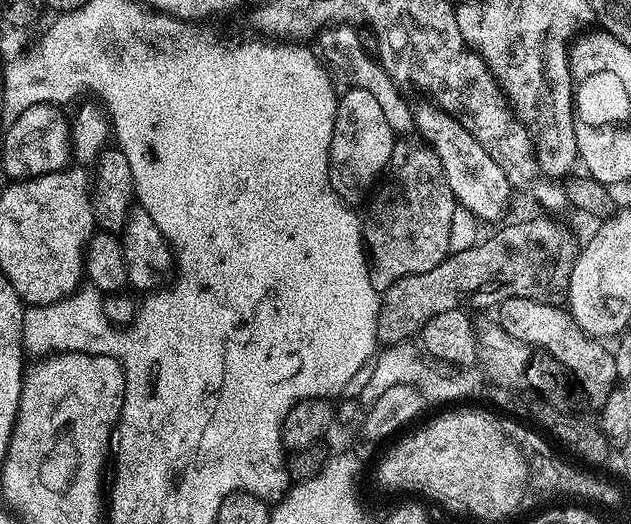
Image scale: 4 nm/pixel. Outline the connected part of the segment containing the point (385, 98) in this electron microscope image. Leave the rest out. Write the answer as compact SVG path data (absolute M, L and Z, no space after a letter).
M341 24L337 28L329 28L321 33L319 37L319 56L322 61L334 73L338 72L349 88L358 88L359 90L367 90L367 94L372 94L379 102L379 107L383 109L383 114L387 118L387 126L391 126L394 133L405 134L401 132L410 131L413 128L413 108L411 104L401 97L398 81L387 74L387 70L381 65L378 57L369 57L363 51L363 47L359 44L359 34L356 27Z

